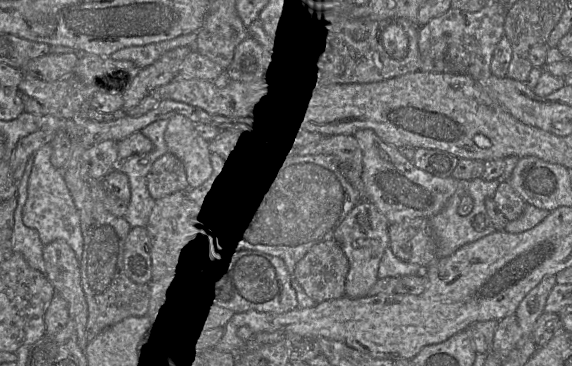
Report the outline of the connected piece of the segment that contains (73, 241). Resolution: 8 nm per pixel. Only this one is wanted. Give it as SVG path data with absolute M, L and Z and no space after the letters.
M42 146L33 155L32 170L28 181L28 197L23 207L23 224L34 230L43 246L55 241L64 240L74 251L79 260L83 255L83 235L80 215L66 185L62 170L56 169L51 163L52 147Z

